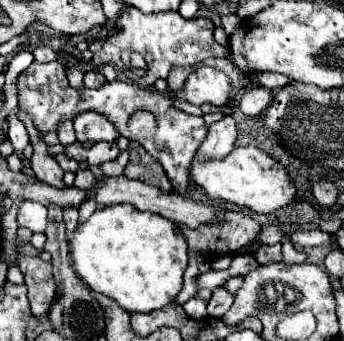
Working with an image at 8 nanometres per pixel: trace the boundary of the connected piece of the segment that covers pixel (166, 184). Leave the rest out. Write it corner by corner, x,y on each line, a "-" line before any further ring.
132,141
128,145
128,151
130,151
130,161
124,169
124,177
136,179
136,181
142,181
142,183
148,183
148,185
152,183
166,193
174,191
174,185
168,181
162,165
154,163
154,159
144,151
144,147
140,143

